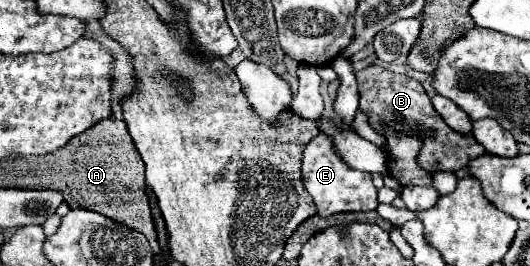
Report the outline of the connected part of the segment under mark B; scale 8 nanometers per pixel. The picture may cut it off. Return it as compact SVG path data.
M371 65L359 71L357 81L359 81L359 95L361 95L359 109L369 115L369 125L381 135L385 135L387 129L391 129L401 135L419 137L423 147L417 155L417 163L421 163L425 171L433 171L433 173L435 171L459 171L469 161L485 153L483 145L479 145L473 135L457 133L449 129L445 121L441 121L425 89L415 79Z

